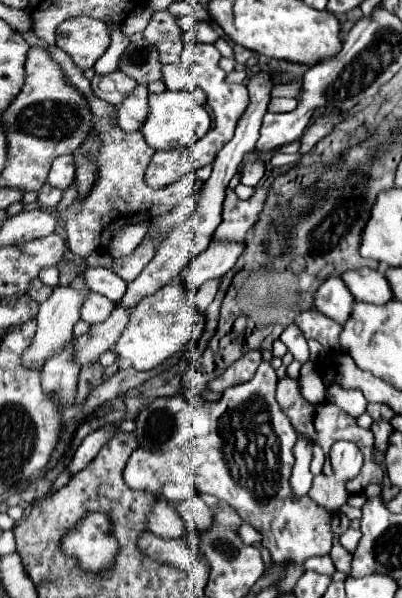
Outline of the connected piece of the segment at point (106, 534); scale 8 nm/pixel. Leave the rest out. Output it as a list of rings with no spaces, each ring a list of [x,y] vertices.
[[[89,513],[63,539],[67,555],[79,557],[79,567],[89,573],[107,571],[117,555],[117,543],[111,535],[109,519],[103,513]]]

